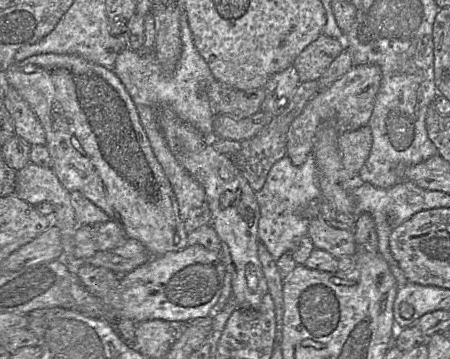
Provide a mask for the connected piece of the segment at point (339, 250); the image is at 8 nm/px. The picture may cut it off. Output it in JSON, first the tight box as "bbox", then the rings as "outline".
{"bbox":[308,217,357,259],"outline":[[[320,217],[310,220],[308,235],[315,248],[329,252],[337,259],[354,256],[357,252],[354,230],[335,228]]]}

